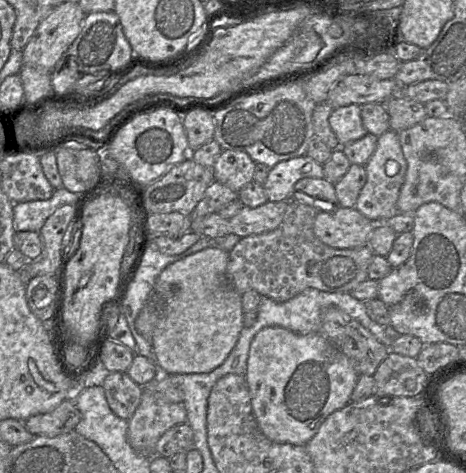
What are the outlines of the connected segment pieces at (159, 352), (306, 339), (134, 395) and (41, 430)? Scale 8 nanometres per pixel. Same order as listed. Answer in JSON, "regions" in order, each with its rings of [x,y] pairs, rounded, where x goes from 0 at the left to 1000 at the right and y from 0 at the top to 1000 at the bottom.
{"regions":[[[[446,522],[356,562],[335,590],[322,636],[339,658],[326,740],[339,774],[361,791],[446,789],[474,772],[502,736],[521,687],[517,622],[485,579],[491,533]]],[[[569,691],[536,727],[526,803],[541,865],[560,913],[592,937],[657,941],[710,873],[753,848],[768,799],[753,761],[682,702],[644,708],[605,691]]],[[[273,786],[232,789],[219,818],[240,871],[260,886],[277,888],[300,854],[307,820]]],[[[146,839],[116,867],[64,879],[52,890],[52,901],[71,922],[118,924],[159,909],[172,886],[172,869]]]]}

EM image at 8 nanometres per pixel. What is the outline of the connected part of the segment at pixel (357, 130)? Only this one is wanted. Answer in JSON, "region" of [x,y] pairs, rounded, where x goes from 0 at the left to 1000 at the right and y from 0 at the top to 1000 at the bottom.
{"region":[[[751,220],[712,233],[706,262],[730,311],[777,292],[790,279],[777,260],[775,224]]]}

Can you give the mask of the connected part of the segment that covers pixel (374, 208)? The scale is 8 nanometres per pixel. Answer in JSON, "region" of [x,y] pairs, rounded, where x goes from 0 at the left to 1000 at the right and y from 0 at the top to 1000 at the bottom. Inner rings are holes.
{"region":[[[835,273],[811,290],[805,319],[781,353],[788,376],[770,406],[762,440],[798,469],[824,471],[854,450],[852,423],[873,362],[873,340],[852,279]]]}

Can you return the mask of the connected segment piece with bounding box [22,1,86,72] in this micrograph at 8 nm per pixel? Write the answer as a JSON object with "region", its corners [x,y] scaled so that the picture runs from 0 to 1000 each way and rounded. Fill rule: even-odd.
{"region":[[[167,2],[122,13],[88,44],[49,101],[49,140],[109,152],[170,74],[182,34]]]}

